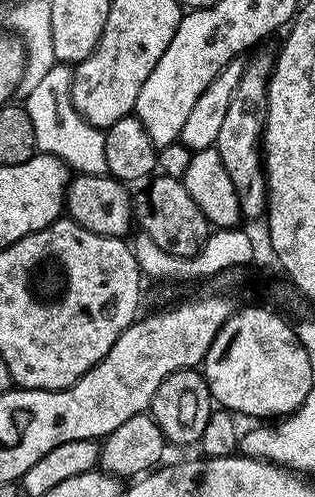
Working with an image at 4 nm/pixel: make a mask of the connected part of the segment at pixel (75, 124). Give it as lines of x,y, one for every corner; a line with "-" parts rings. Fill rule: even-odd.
56,63
51,71
24,98
23,106
31,117
38,150
57,157
74,174
105,173
107,158
104,150
105,134
81,117
72,102
73,69
68,64

